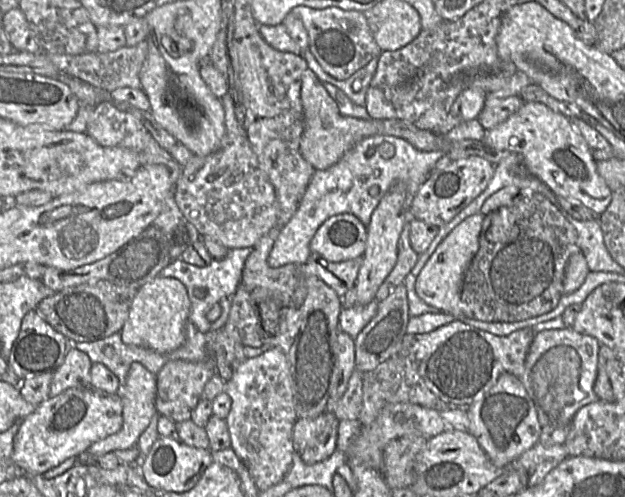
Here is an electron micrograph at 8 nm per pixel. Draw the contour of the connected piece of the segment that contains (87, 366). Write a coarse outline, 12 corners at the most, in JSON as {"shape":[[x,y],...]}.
{"shape":[[69,349],[53,372],[48,398],[73,387],[92,387],[92,361]]}

